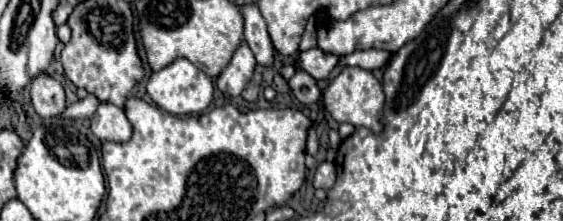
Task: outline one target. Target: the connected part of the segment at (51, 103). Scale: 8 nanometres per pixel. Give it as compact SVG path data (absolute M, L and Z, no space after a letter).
M40 74L38 78L32 80L30 98L32 98L32 108L42 118L52 118L52 116L62 114L66 106L62 84L48 74Z

